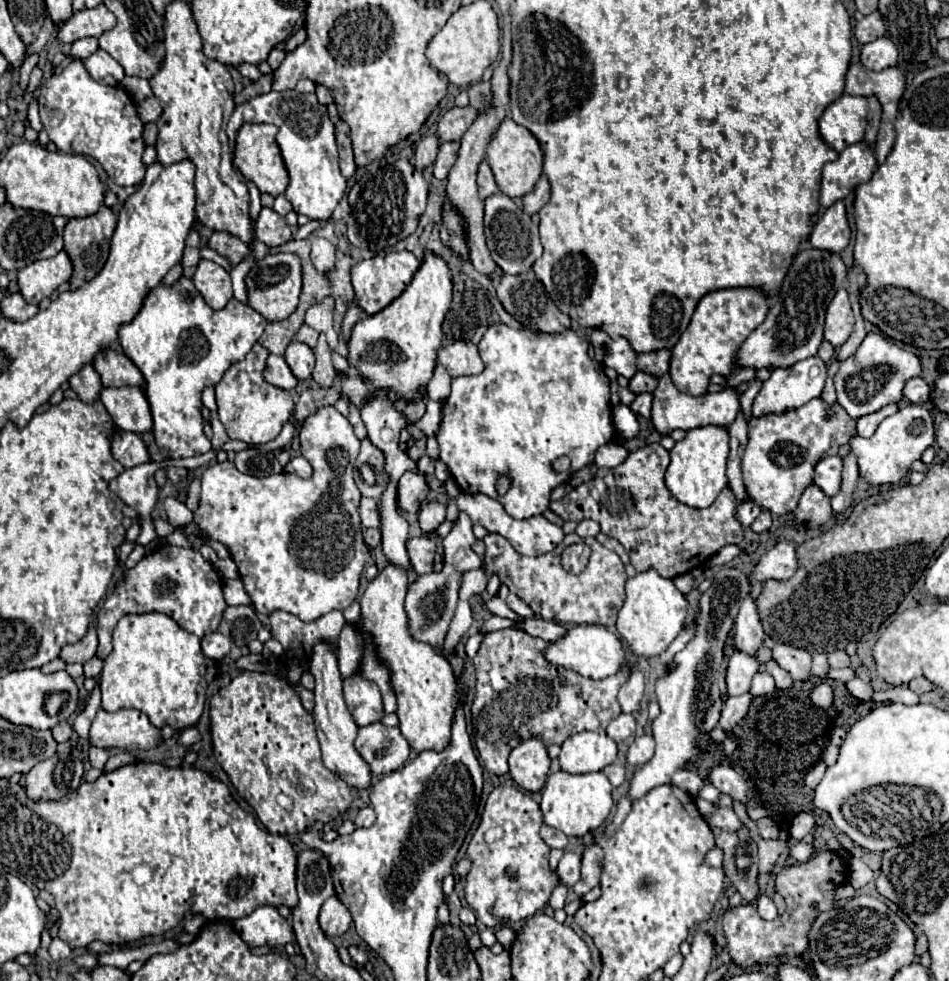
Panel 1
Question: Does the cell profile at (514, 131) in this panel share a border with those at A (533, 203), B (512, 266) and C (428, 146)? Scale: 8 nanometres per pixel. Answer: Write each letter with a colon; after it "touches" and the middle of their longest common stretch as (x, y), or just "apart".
A: touches (533, 186)
B: touches (508, 195)
C: apart

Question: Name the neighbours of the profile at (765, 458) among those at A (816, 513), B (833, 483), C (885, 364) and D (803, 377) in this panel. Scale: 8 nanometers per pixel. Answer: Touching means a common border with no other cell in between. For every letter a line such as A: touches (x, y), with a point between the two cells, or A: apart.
A: touches (799, 498)
B: touches (819, 461)
C: touches (846, 411)
D: touches (786, 409)

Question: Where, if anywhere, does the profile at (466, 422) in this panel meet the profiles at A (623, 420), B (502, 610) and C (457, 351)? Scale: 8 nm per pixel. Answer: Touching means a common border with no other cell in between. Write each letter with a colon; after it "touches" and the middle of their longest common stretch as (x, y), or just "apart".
A: touches (612, 420)
B: apart
C: touches (476, 373)

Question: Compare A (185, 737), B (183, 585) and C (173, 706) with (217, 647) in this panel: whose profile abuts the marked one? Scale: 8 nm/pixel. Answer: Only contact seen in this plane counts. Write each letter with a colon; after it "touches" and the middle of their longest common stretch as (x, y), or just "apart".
A: apart
B: touches (209, 633)
C: touches (205, 654)

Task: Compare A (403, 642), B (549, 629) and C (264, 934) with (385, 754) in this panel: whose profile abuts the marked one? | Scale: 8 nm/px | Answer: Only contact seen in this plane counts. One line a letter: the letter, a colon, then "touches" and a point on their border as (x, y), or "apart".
A: touches (405, 739)
B: apart
C: apart

